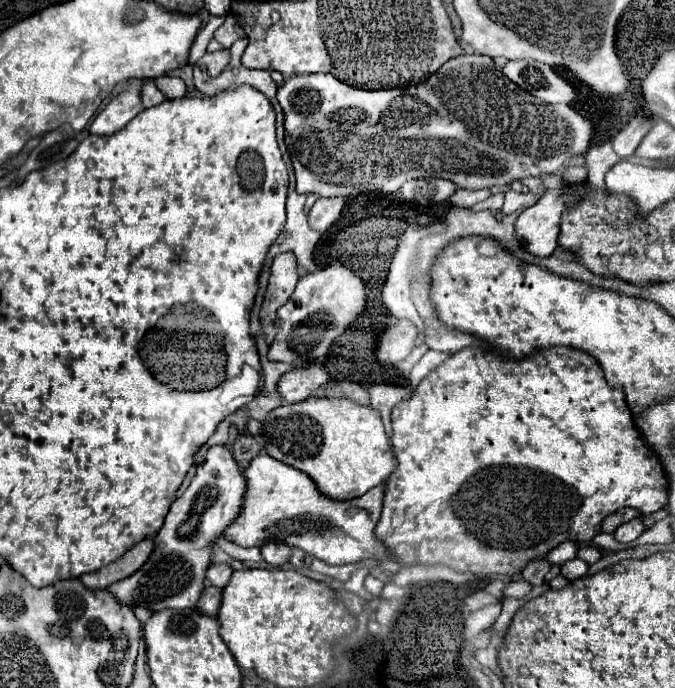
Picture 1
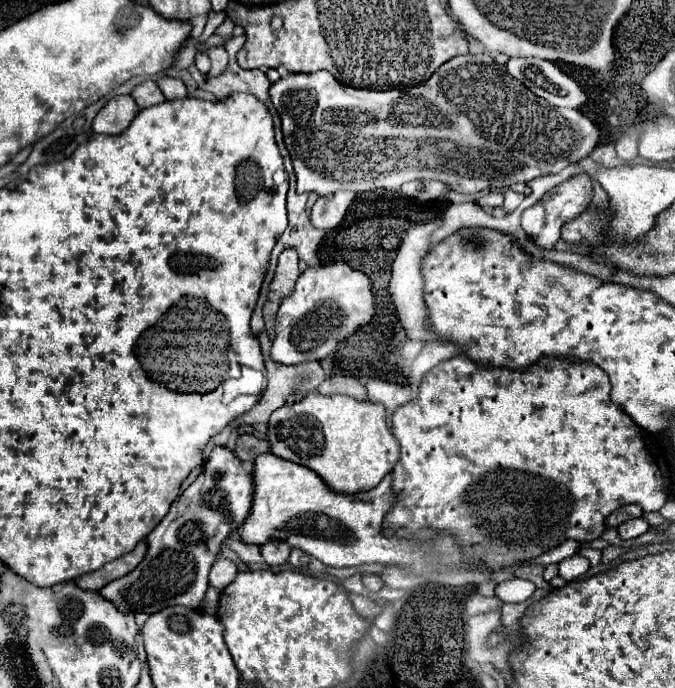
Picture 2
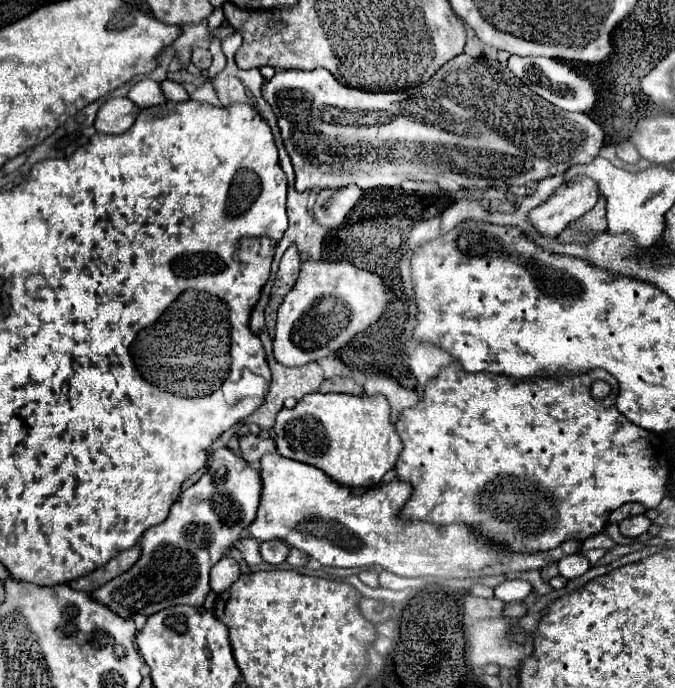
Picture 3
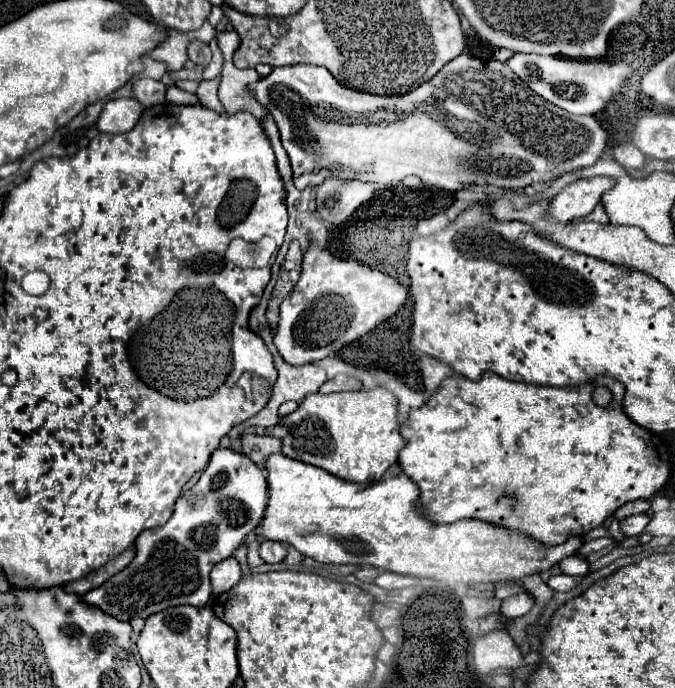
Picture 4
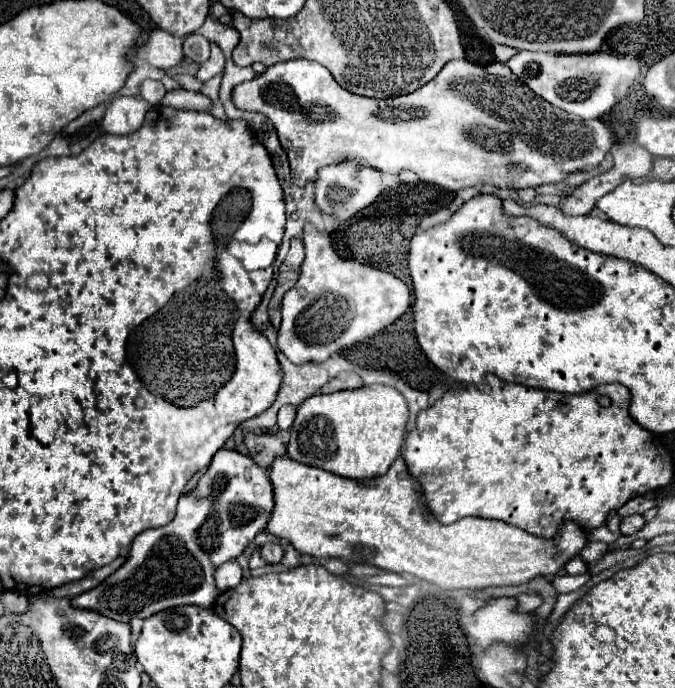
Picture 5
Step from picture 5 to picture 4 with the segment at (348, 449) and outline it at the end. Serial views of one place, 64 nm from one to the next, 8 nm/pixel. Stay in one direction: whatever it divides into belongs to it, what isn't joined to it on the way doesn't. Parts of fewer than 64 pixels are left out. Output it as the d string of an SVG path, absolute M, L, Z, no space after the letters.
M384 388L308 394L298 408L284 418L288 434L282 436L282 454L318 466L346 482L376 482L398 460L398 452L404 448L396 410L398 402L394 394Z

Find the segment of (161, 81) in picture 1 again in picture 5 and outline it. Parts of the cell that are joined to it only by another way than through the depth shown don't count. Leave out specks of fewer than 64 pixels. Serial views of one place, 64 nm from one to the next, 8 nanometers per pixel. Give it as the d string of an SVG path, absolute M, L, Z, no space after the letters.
M176 88L176 90L170 90L164 96L162 106L172 106L172 108L178 108L178 110L210 110L212 104L200 92L188 92L188 90Z

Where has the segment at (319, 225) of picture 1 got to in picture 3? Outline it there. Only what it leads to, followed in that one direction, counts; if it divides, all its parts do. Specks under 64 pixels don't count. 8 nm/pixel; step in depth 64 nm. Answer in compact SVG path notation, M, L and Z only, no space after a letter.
M354 186L320 192L314 204L314 220L324 228L340 226L362 194L364 190Z

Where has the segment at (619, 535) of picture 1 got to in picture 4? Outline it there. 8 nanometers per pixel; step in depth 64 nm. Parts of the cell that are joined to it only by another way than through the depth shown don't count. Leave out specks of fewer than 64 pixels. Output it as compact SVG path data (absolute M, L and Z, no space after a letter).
M636 514L636 516L628 516L620 522L620 528L626 536L638 536L644 532L644 528L648 526L650 516L648 514Z

